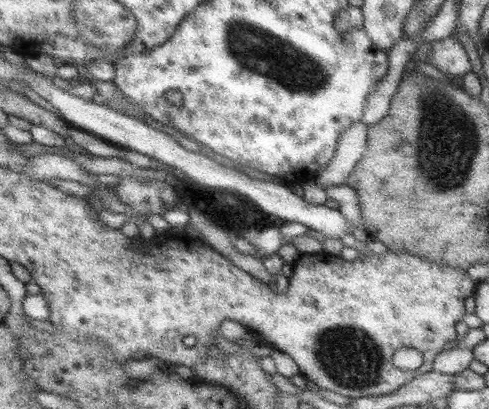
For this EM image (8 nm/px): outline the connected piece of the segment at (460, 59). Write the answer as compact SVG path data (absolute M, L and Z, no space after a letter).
M452 36L436 41L432 45L432 52L427 62L444 74L450 73L454 76L464 76L472 70L466 48Z

